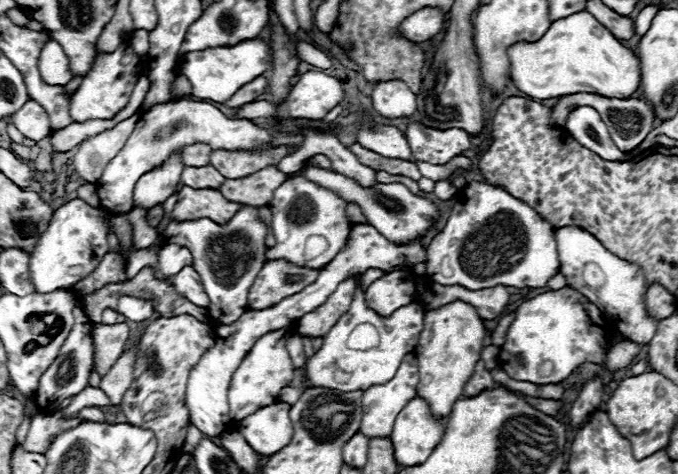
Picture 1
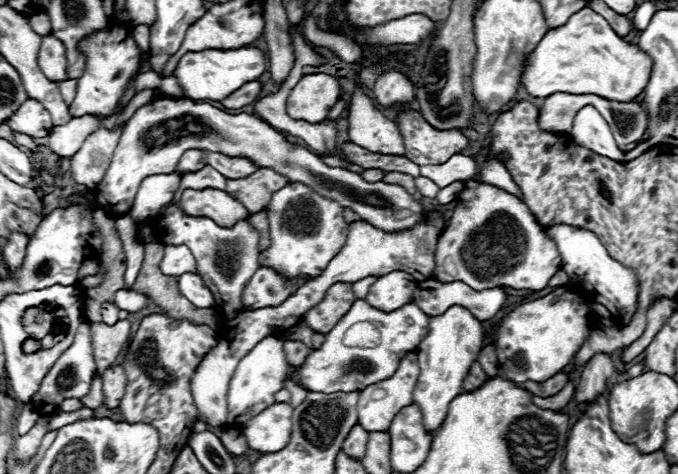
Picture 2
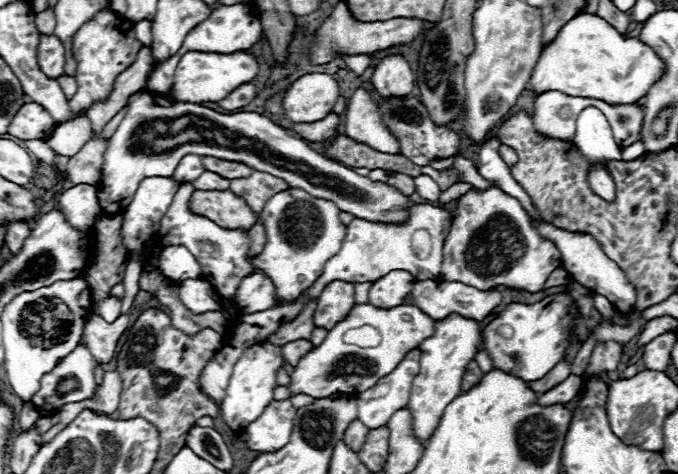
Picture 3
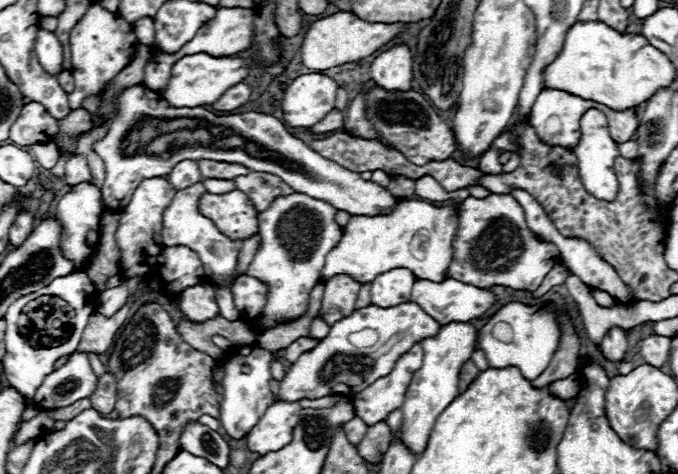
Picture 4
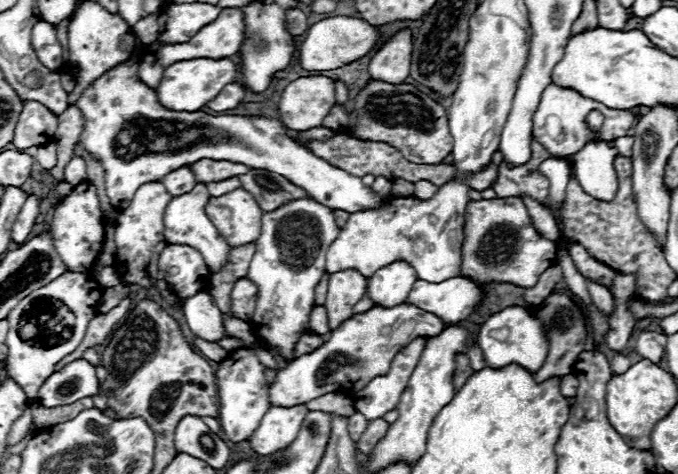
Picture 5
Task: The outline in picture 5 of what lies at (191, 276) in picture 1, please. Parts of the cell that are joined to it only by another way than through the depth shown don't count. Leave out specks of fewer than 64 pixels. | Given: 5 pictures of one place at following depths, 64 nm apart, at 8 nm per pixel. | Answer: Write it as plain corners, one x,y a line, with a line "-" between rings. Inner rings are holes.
202,290
202,292
198,292
198,296
186,300
184,318
186,318
192,334
202,340
218,342
218,340
226,338
224,314
216,306
216,302
208,294
208,290

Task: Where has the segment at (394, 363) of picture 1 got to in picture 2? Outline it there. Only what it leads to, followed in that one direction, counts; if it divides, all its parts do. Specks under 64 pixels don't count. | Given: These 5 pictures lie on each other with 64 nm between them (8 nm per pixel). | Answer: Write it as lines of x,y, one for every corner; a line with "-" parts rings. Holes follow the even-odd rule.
356,300
352,308
346,312
346,316
326,334
324,344
318,350
312,350
306,356
304,364
298,366
296,372
298,384
310,392
324,392
324,394
362,390
370,384
376,384
378,380
386,380
386,376
392,376
398,370
400,360
408,352
414,352
426,334
428,334
428,316
416,304
404,304
394,312
382,312
378,308
372,308
364,300
-
358,322
370,322
380,330
382,340
378,348
344,346
342,338
346,330

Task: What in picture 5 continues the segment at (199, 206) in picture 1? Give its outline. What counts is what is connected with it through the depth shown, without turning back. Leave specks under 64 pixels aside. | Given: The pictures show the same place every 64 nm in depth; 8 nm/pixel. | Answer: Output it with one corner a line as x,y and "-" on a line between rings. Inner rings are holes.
244,188
210,198
206,204
206,214
224,240
234,248
256,242
260,236
264,212
260,210
254,196

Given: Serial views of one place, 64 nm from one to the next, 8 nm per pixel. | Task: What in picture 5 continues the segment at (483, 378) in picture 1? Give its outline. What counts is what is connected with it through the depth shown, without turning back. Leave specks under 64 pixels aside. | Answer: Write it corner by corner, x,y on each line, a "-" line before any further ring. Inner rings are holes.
456,354
456,370
454,370
454,378
452,378
454,388
460,390
464,386
464,382
468,380
468,376
472,376
472,374
474,374
474,370
470,368
468,358
464,354

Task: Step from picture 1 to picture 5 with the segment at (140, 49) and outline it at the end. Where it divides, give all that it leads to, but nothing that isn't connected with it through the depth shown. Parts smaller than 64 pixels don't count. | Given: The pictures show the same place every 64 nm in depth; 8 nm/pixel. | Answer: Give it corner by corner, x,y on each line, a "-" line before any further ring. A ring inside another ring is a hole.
148,14
142,20
138,20
138,24
132,26
132,32
144,44
152,44
154,40
158,40
158,14

